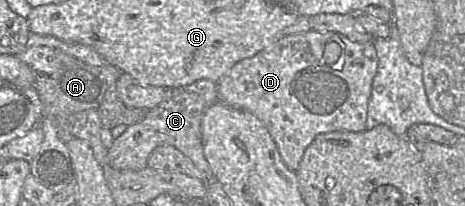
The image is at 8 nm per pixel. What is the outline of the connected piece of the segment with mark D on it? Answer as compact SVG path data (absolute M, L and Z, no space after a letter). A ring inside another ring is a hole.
M310 30L282 36L266 50L237 62L217 82L218 100L256 116L274 140L285 165L296 172L306 148L316 136L333 131L366 130L368 103L377 69L378 57L373 42L353 42L337 32Z

